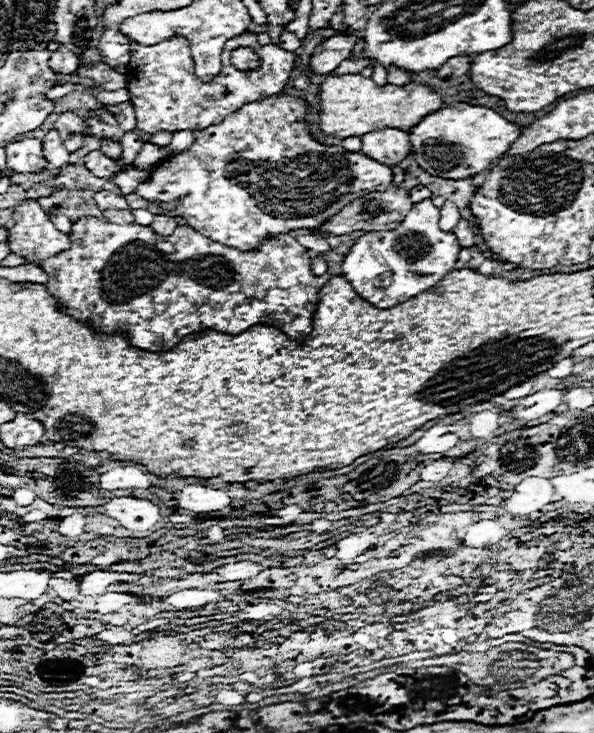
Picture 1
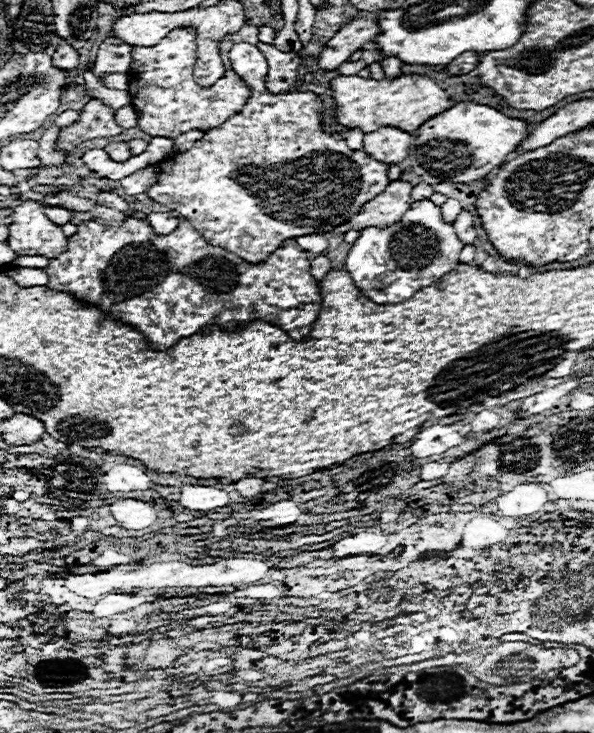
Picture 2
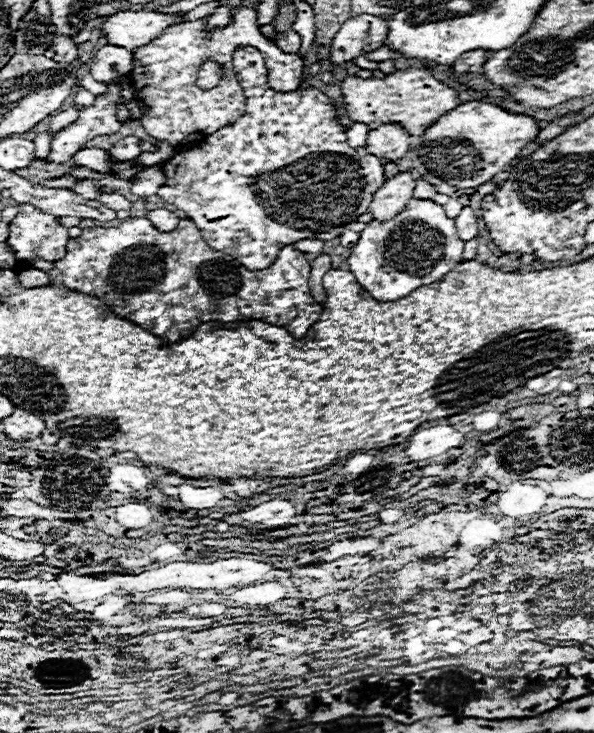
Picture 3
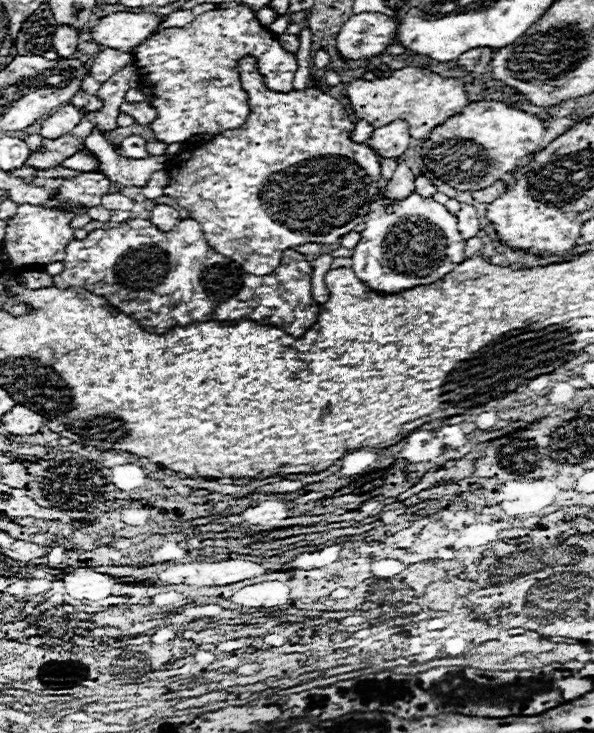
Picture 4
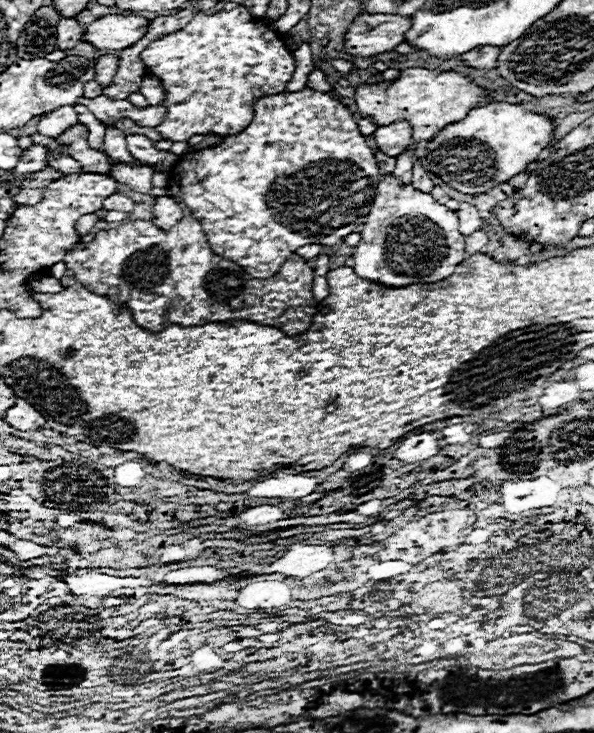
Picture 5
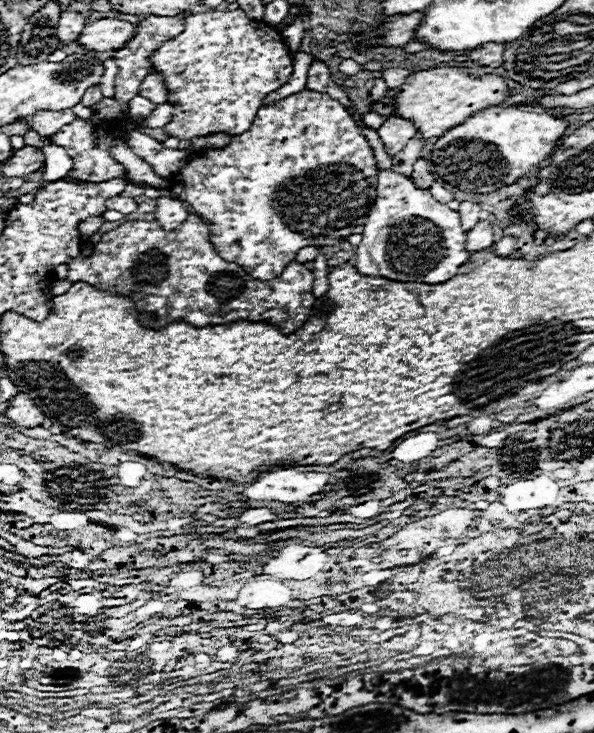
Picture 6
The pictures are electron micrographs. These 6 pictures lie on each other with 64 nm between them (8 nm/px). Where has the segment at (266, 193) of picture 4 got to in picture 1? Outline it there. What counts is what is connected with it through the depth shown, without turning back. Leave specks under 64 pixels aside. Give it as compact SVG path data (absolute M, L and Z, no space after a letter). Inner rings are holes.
M236 48L236 50L232 52L232 62L234 62L234 66L238 66L240 70L258 68L258 56L256 56L250 48ZM270 96L226 116L224 122L206 130L192 130L194 142L188 150L164 158L150 178L138 184L136 194L150 204L166 210L170 216L182 216L186 224L210 240L252 250L270 234L288 234L290 230L316 228L330 214L350 204L366 192L378 192L392 186L392 168L366 158L360 152L348 152L342 146L318 144L306 130L306 102L292 96Z

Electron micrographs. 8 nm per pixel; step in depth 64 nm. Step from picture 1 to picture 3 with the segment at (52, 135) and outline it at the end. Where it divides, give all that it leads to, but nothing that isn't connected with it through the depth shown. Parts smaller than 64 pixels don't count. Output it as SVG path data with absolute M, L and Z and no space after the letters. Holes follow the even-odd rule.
M42 132L36 136L34 144L36 144L36 158L38 160L46 160L48 154L50 154L50 142L52 142L52 134L50 132Z

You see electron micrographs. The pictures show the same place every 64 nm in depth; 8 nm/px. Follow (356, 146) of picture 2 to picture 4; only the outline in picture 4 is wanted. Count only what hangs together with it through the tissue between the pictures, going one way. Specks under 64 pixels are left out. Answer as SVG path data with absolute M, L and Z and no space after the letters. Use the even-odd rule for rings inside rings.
M356 122L354 132L350 134L350 140L356 142L356 144L362 144L370 138L370 134L372 134L372 126L368 122Z

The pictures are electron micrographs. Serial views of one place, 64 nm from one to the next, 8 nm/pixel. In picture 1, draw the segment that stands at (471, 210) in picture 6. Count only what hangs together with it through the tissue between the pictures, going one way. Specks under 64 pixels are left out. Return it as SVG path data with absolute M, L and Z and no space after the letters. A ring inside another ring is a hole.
M460 220L460 224L456 226L454 234L456 234L458 244L460 244L462 248L470 248L470 246L474 246L474 234L472 234L472 228L468 226L466 220Z

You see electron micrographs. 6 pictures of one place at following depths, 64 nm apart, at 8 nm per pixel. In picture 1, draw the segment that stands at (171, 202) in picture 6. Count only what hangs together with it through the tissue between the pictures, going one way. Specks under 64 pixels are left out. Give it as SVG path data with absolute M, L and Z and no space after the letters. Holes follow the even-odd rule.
M156 216L154 222L150 224L152 232L158 234L158 236L170 236L176 226L178 226L178 224L176 224L174 218L170 218L170 216Z

